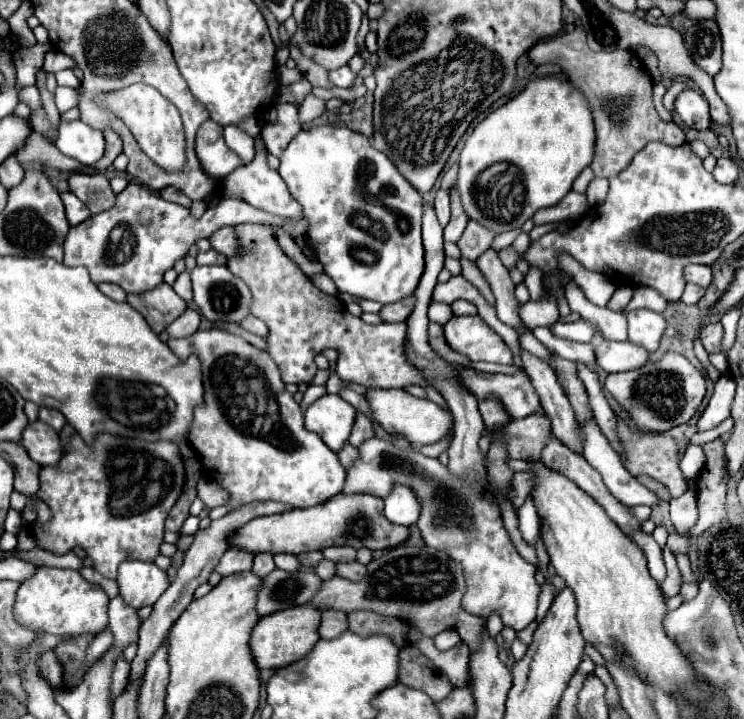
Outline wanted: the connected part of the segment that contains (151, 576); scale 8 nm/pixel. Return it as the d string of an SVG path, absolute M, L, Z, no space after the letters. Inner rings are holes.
M126 560L118 566L120 596L132 608L152 606L168 588L168 576L152 562Z

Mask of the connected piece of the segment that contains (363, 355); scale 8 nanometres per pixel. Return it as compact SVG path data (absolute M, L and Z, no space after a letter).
M240 224L236 226L236 234L240 240L240 246L244 250L242 258L230 258L228 268L234 276L242 278L250 292L252 292L252 302L250 302L250 314L264 320L270 334L268 334L268 354L272 360L278 364L282 382L284 384L300 384L300 382L312 382L316 374L316 354L322 352L324 348L334 348L338 350L338 376L346 382L356 382L366 388L376 386L376 388L402 388L410 384L418 386L428 386L428 382L422 378L418 370L414 370L406 358L404 358L404 340L406 340L406 324L396 322L396 324L366 324L364 320L352 316L340 298L328 296L322 290L318 290L310 278L278 248L276 238L272 230L264 224Z

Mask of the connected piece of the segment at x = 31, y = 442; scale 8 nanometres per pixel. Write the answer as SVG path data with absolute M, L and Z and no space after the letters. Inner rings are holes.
M36 420L28 422L24 432L22 432L22 446L30 454L34 462L40 466L52 466L58 464L62 450L60 450L60 440L54 428L50 428L46 422Z

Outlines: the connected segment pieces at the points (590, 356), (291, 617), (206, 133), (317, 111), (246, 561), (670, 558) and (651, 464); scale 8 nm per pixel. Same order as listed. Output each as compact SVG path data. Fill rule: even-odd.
M534 328L534 336L554 354L560 354L564 360L572 362L584 362L588 366L594 366L594 346L592 344L580 344L580 342L570 342L554 336L548 328Z
M308 604L304 606L294 606L288 610L280 610L274 612L270 616L264 616L258 626L252 632L252 652L254 652L254 660L258 662L258 668L282 668L288 666L290 662L300 660L302 656L306 656L310 652L310 648L314 648L314 644L320 640L318 636L318 624L322 620L322 610L316 610Z
M206 120L198 128L196 142L194 142L194 150L202 164L202 170L208 176L214 176L214 180L226 178L228 172L232 172L242 164L240 158L224 144L222 130L224 128L214 120Z
M308 94L308 96L304 98L304 102L300 104L301 123L303 125L311 123L316 120L318 116L322 116L322 114L324 114L324 110L326 110L326 104L324 104L320 98L316 98L316 96Z
M228 548L220 560L220 564L216 566L216 572L220 572L222 576L230 576L230 574L236 574L236 572L244 572L244 570L250 570L252 568L252 560L254 560L254 554L250 552L244 552L242 548Z
M664 548L664 562L666 562L668 574L666 574L666 580L660 584L660 588L662 588L662 592L666 592L666 594L664 594L666 598L672 598L672 596L676 596L676 594L680 592L682 574L680 574L680 570L678 570L678 566L676 566L674 554L672 554L668 548Z
M616 416L618 420L618 440L622 442L622 448L624 448L624 456L626 456L626 470L632 474L632 476L650 476L658 482L662 482L672 498L678 498L686 492L688 488L688 482L680 470L680 458L678 458L678 442L672 438L672 436L666 436L666 434L652 434L652 432L632 432L632 428L620 418Z

